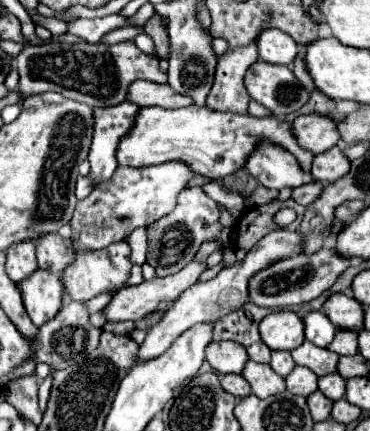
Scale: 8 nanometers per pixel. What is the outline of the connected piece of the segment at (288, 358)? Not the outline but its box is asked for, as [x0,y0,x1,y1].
[270,351,294,377]

